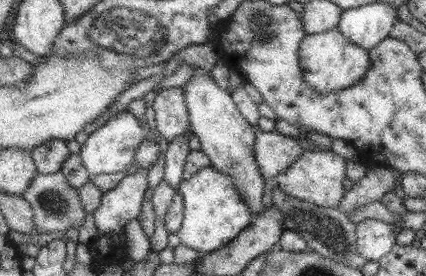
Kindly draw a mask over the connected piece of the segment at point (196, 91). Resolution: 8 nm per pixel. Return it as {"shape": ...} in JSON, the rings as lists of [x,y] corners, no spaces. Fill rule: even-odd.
{"shape":[[[192,69],[189,81],[182,85],[183,99],[189,112],[190,133],[195,135],[200,143],[200,150],[209,157],[210,165],[231,176],[244,202],[249,207],[252,220],[262,211],[261,203],[264,180],[254,160],[254,128],[243,119],[235,107],[233,97],[227,91],[219,89],[209,73],[201,69]]]}

